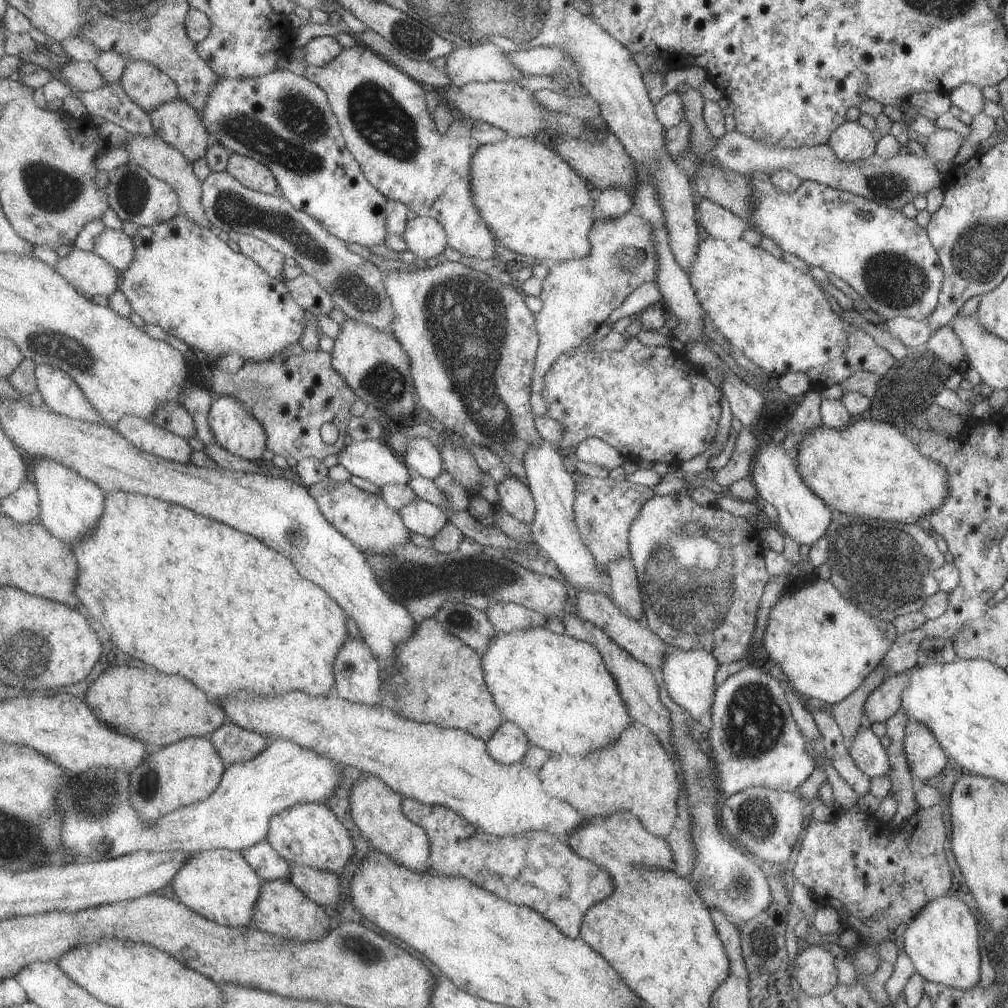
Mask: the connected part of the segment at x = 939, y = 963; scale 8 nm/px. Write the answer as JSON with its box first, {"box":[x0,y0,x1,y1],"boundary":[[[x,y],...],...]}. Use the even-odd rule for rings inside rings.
{"box":[901,892,981,990],"boundary":[[[949,892],[935,900],[929,900],[921,912],[917,912],[917,915],[906,923],[905,929],[901,932],[904,946],[902,949],[911,960],[915,972],[924,980],[936,982],[941,987],[969,990],[979,980],[979,960],[981,958],[979,958],[979,946],[977,945],[979,936],[977,934],[979,934],[977,920],[971,914],[971,910],[955,894]]]}

